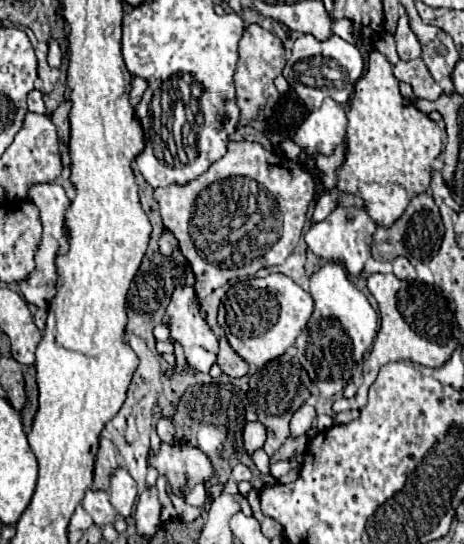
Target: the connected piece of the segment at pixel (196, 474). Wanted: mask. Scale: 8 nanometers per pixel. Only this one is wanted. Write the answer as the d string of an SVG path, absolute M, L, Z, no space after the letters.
M161 444L157 456L149 452L149 466L155 466L159 474L167 474L173 492L177 492L177 488L185 484L187 478L191 488L207 478L207 474L203 474L207 470L207 456L189 444Z

